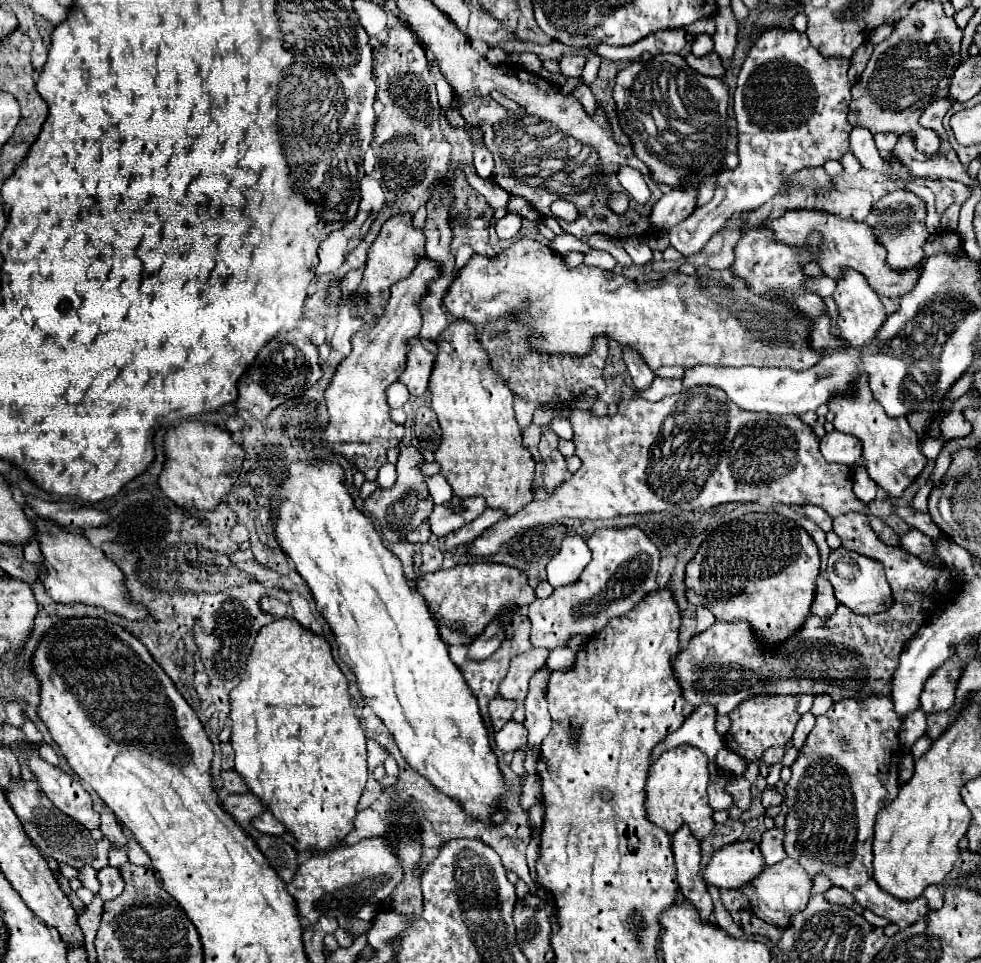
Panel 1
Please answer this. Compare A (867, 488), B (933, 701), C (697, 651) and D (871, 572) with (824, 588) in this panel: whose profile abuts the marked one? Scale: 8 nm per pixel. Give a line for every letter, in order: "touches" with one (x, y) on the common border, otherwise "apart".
A: apart
B: apart
C: touches (824, 617)
D: touches (832, 588)

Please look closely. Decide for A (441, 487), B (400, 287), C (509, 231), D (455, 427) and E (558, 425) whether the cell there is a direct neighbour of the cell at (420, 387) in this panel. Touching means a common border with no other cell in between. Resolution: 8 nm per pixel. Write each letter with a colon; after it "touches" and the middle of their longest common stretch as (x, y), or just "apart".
A: apart
B: touches (406, 355)
C: apart
D: touches (433, 363)
E: apart

